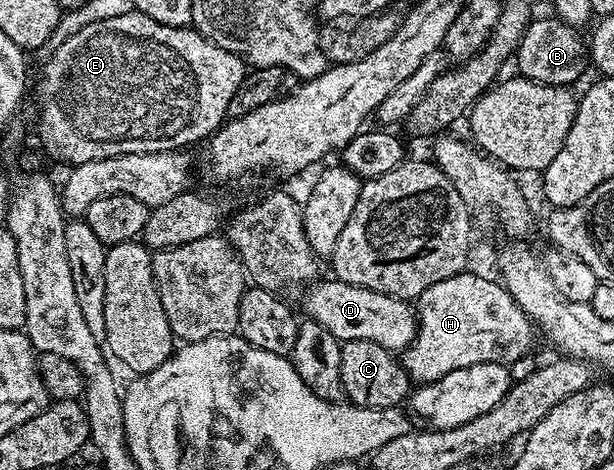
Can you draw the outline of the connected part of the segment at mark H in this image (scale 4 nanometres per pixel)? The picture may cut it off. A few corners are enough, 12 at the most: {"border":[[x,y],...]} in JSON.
{"border":[[465,271],[415,298],[409,382],[512,367],[533,320],[499,280]]}

